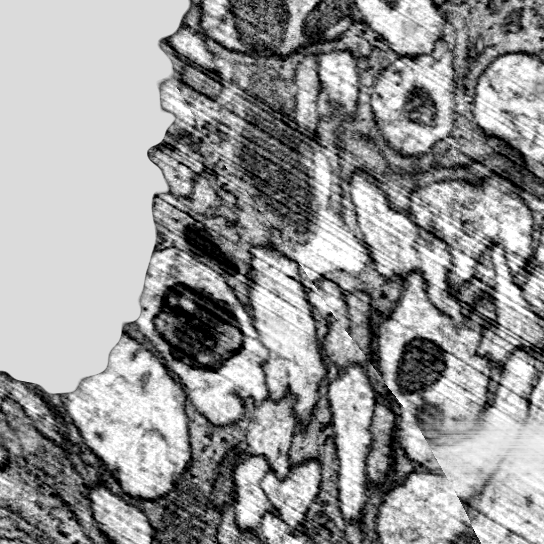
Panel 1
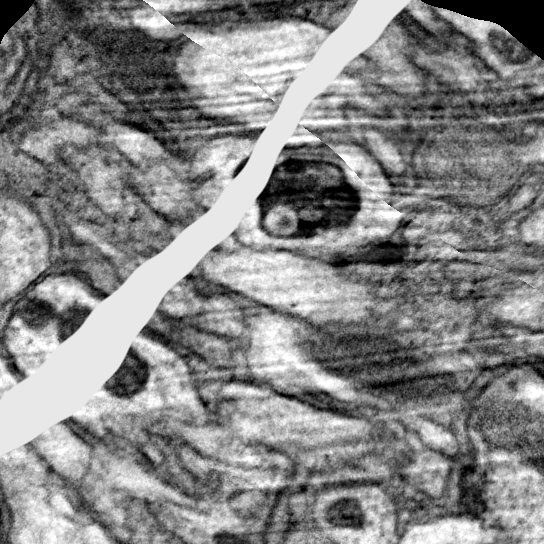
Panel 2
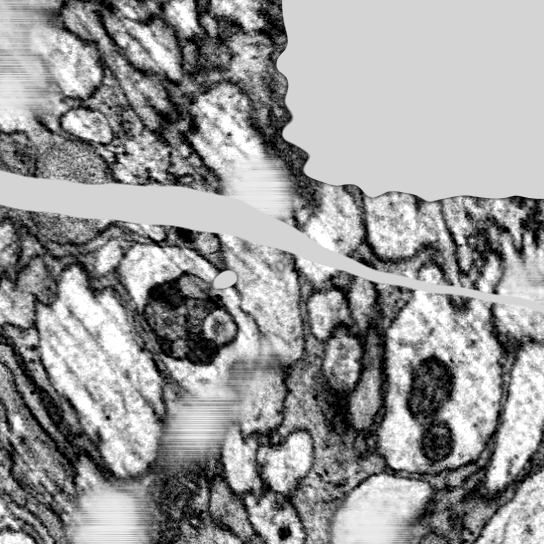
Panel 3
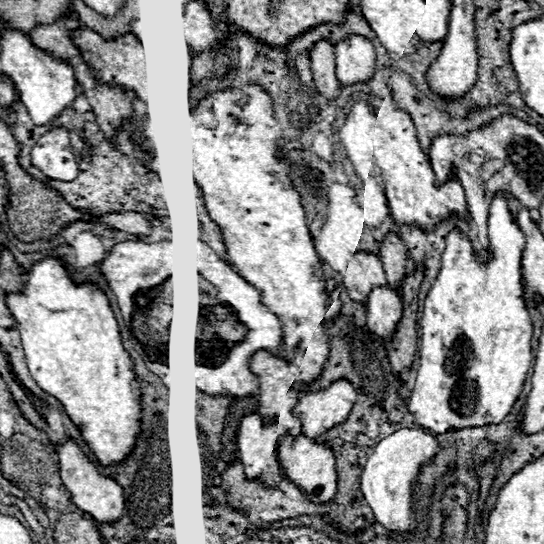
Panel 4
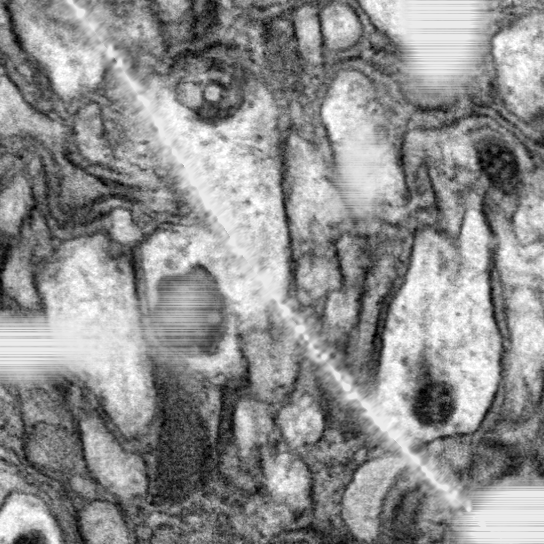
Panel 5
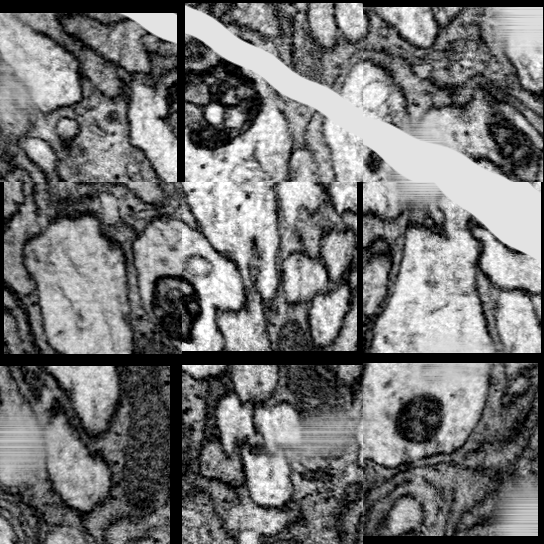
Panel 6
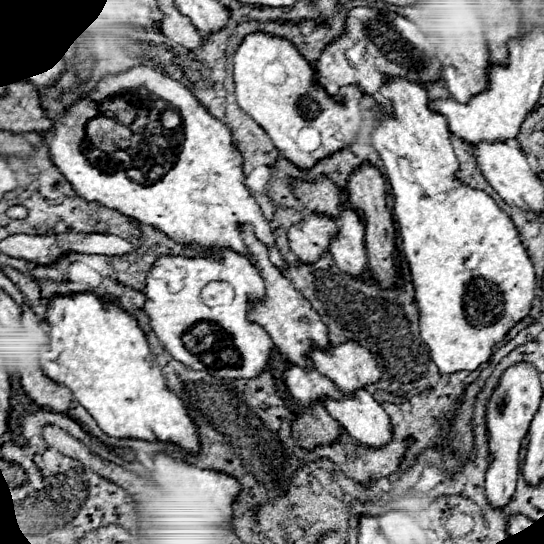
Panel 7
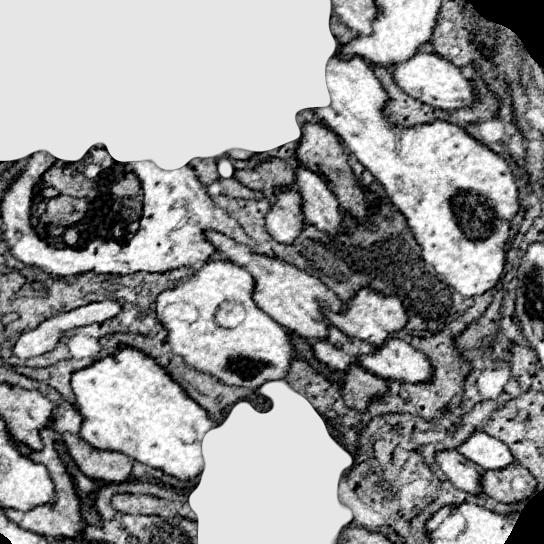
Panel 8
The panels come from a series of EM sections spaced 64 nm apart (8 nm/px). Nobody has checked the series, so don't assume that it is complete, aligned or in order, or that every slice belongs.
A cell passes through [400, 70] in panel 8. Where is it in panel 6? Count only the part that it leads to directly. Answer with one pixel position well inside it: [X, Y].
[524, 343]

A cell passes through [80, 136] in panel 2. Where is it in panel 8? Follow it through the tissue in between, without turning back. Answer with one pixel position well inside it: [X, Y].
[399, 360]

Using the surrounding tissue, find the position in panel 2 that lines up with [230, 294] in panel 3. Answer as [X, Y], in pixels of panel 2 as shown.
[305, 250]

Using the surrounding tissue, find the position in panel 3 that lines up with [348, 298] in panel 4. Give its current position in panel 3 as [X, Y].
[308, 327]

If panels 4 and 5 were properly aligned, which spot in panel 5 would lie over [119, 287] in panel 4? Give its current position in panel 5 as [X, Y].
[146, 275]

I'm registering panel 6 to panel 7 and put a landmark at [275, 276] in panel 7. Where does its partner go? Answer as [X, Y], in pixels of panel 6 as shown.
[256, 280]

